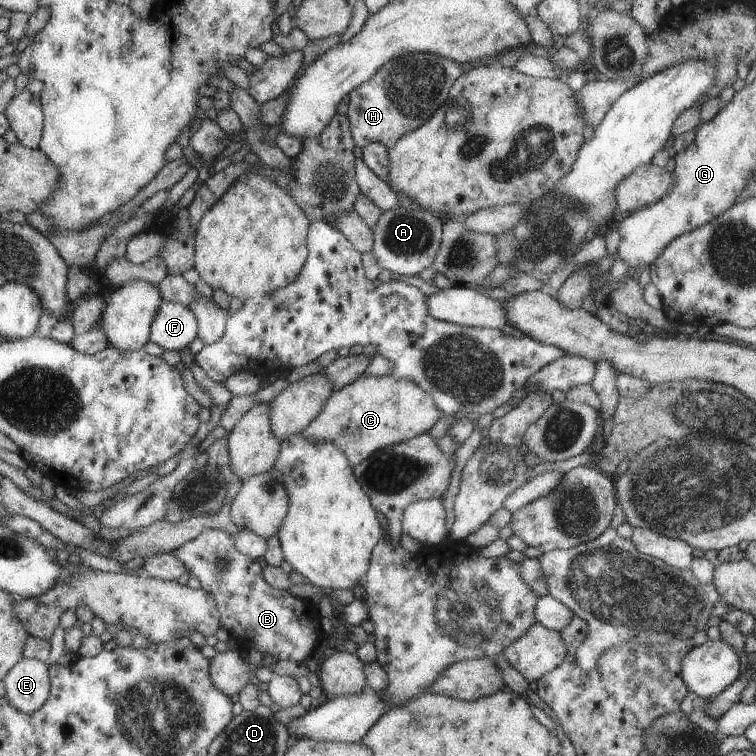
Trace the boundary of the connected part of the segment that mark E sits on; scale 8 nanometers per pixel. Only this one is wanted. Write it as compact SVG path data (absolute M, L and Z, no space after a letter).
M19 659L2 680L10 705L23 714L37 711L50 696L47 663Z

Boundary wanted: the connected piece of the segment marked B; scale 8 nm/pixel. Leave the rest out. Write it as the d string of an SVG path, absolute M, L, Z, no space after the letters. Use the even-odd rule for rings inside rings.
M217 529L202 530L195 538L188 540L174 548L169 554L177 557L185 566L188 574L200 582L200 587L206 589L214 597L220 616L220 626L227 628L230 638L235 640L238 650L253 648L263 654L276 656L278 660L291 660L291 662L301 662L311 656L313 646L317 642L319 634L319 624L315 616L311 618L311 624L301 624L309 622L309 612L305 608L306 604L301 602L301 598L289 596L287 591L274 589L269 586L262 575L262 568L257 560L250 556L245 556L234 547L234 536L225 531Z

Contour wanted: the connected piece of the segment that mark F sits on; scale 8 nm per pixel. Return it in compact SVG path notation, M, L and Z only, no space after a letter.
M163 301L161 307L158 308L157 315L154 316L154 320L150 324L149 340L158 344L162 350L179 351L188 348L189 343L197 336L198 323L194 312L184 304Z

